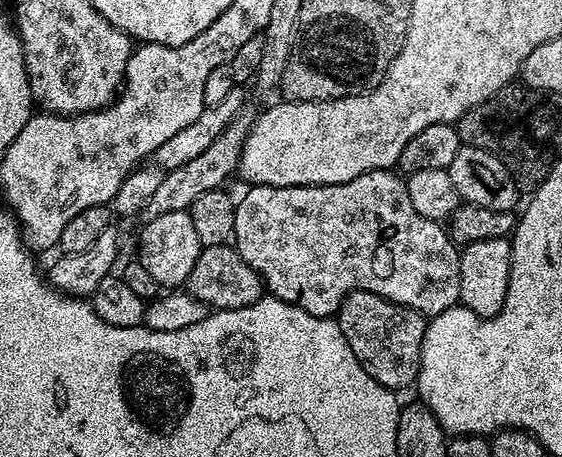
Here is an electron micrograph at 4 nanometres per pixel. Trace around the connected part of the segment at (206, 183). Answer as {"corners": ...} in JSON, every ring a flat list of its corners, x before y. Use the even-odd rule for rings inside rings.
{"corners":[[239,115,202,155,182,167,176,167,167,172,163,176,160,187,156,187,156,195,152,195,148,204,145,205,145,216,151,218,168,215,168,211,187,211,192,203,196,203,196,199,200,199,200,195,204,195,204,191,223,188,227,184,225,181,230,176,232,178,235,176,251,124,250,117]]}

